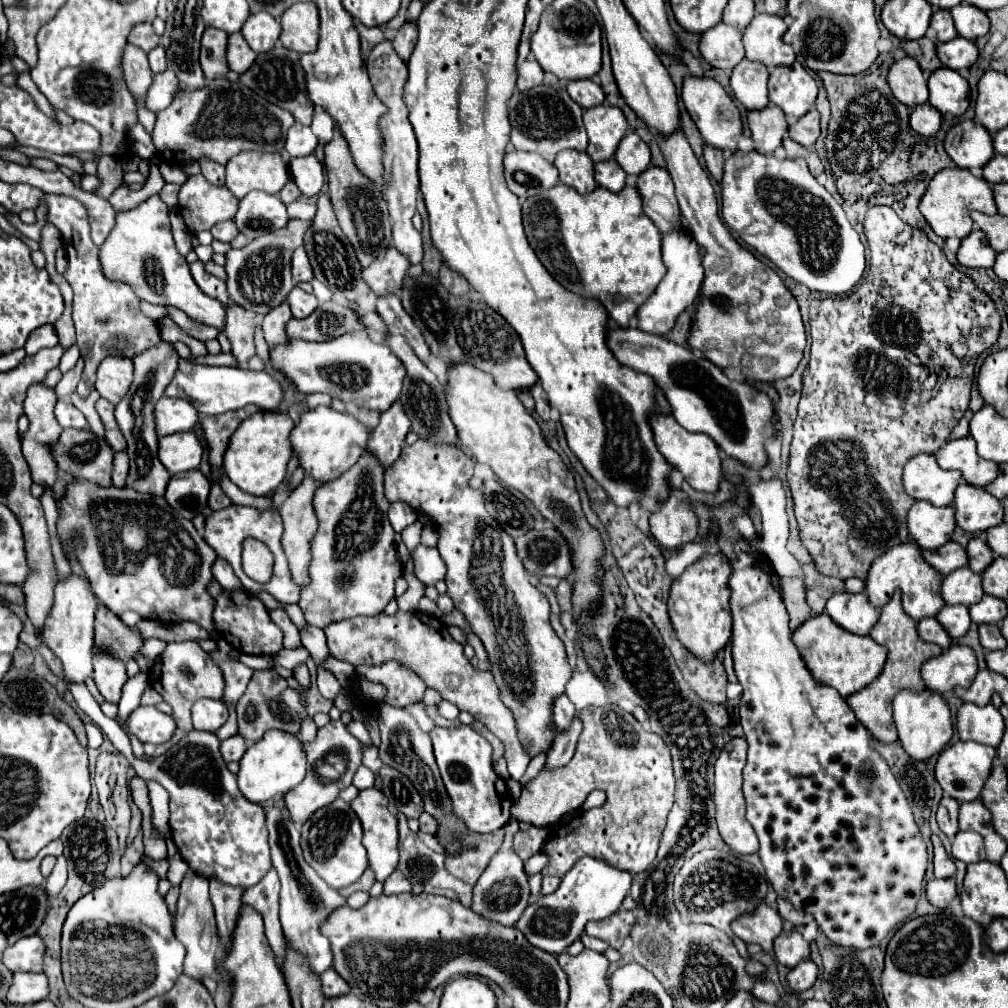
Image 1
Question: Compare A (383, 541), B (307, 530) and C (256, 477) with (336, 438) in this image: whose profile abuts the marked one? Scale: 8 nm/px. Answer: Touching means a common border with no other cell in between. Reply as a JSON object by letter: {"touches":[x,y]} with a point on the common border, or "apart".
{"A":{"touches":[346,470]},"B":{"touches":[314,478]},"C":{"touches":[290,439]}}

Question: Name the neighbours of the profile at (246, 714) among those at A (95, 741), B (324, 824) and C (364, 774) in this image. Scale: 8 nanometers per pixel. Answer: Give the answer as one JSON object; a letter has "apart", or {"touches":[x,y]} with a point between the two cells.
{"A":"apart","B":"apart","C":"apart"}

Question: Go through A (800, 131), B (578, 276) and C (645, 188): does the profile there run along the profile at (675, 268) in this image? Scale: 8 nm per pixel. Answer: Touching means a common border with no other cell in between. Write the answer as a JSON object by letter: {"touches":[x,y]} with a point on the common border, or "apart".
{"A":"apart","B":{"touches":[661,279]},"C":{"touches":[672,230]}}

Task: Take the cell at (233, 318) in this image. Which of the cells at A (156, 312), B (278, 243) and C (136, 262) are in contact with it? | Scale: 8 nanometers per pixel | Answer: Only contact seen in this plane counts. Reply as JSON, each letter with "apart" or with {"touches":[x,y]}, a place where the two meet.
{"A":"apart","B":{"touches":[246,309]},"C":{"touches":[224,320]}}

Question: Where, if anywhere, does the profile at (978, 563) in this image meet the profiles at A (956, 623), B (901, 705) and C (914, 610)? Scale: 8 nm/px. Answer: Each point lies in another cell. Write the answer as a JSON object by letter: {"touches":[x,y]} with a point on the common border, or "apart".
{"A":"apart","B":"apart","C":"apart"}

